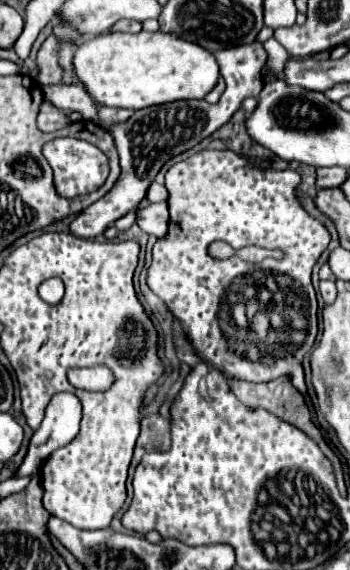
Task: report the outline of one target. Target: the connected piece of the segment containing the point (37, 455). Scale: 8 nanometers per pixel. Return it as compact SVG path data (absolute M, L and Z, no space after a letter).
M70 392L56 394L46 408L44 422L30 438L28 452L16 477L35 473L56 448L66 446L80 430L80 418L82 418L80 400Z

